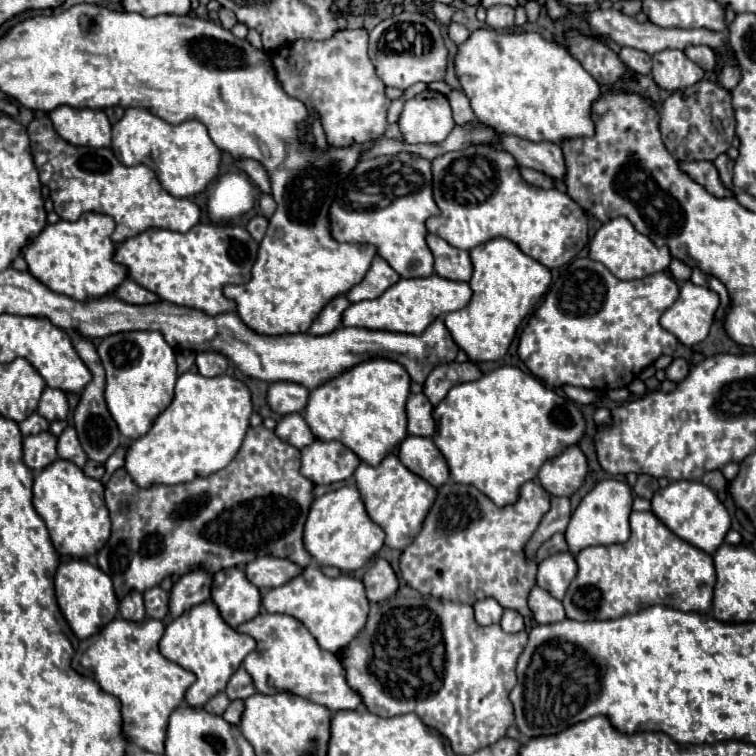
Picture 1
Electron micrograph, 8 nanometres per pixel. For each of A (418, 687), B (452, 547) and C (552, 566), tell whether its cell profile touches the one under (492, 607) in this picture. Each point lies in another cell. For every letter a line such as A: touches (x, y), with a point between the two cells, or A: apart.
A: touches (477, 622)
B: touches (491, 598)
C: apart

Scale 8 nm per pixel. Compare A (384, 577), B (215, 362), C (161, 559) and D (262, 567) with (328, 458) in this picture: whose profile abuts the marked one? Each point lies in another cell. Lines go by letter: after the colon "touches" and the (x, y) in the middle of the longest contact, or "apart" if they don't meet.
A: apart
B: apart
C: touches (301, 472)
D: apart

